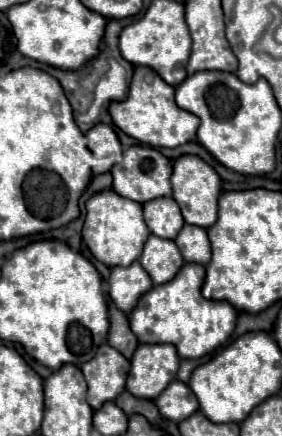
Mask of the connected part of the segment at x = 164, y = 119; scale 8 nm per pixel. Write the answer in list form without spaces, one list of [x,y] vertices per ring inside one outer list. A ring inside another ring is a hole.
[[[136,66],[126,100],[110,102],[108,110],[110,110],[112,122],[122,132],[126,132],[128,136],[132,136],[136,140],[142,140],[142,144],[148,144],[154,148],[176,148],[180,144],[186,144],[196,138],[196,130],[200,126],[200,118],[194,116],[192,112],[182,110],[174,102],[174,88],[170,84],[166,84],[148,66]]]

